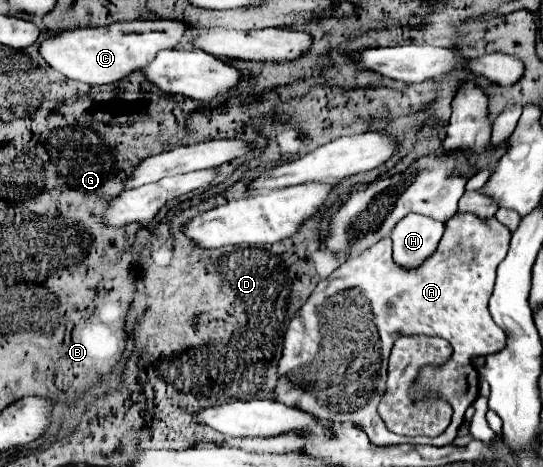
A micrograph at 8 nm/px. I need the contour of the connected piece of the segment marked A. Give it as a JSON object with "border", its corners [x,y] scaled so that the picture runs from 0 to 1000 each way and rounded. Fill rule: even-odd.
{"border":[[[842,456],[823,478],[812,533],[768,580],[750,580],[735,572],[720,542],[720,512],[709,507],[694,516],[694,525],[672,533],[661,550],[639,555],[621,580],[595,597],[565,649],[543,670],[536,683],[525,730],[521,730],[521,764],[514,769],[514,824],[510,824],[510,854],[525,867],[543,867],[558,880],[576,884],[599,901],[643,901],[661,910],[691,953],[731,953],[731,949],[757,949],[757,953],[827,953],[842,936],[842,919],[853,906],[853,889],[860,872],[882,846],[882,807],[878,790],[871,786],[871,764],[878,760],[904,760],[930,743],[930,709],[912,696],[901,670],[901,636],[908,627],[915,567],[930,555],[937,537],[941,495],[930,490],[912,465],[882,469],[867,456]],[[742,717],[801,717],[816,722],[834,739],[834,764],[827,777],[812,786],[783,786],[775,794],[775,837],[786,846],[808,842],[834,867],[834,901],[820,927],[808,936],[742,936],[724,931],[694,884],[694,867],[702,859],[702,842],[709,837],[713,816],[713,773],[724,747],[724,734]]]}

